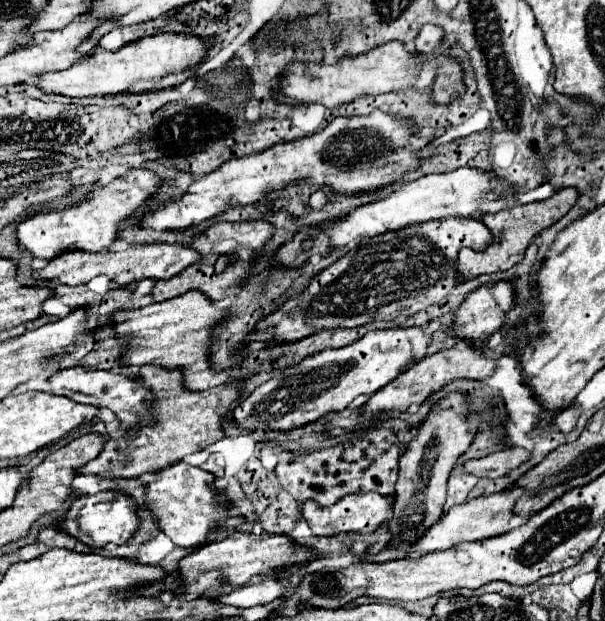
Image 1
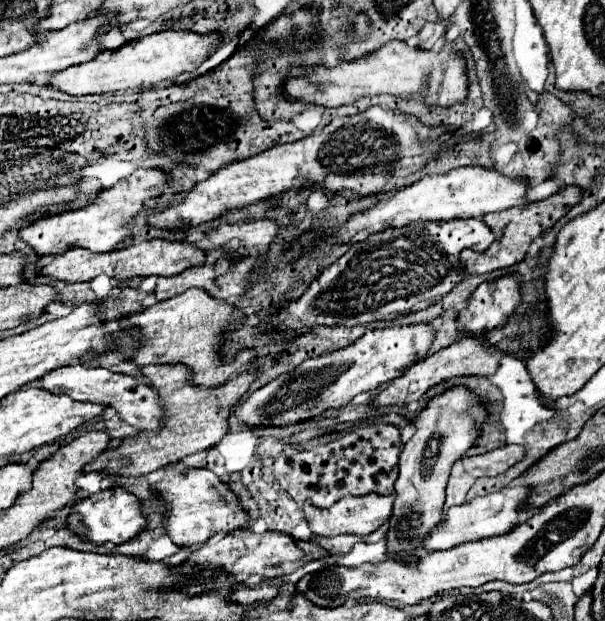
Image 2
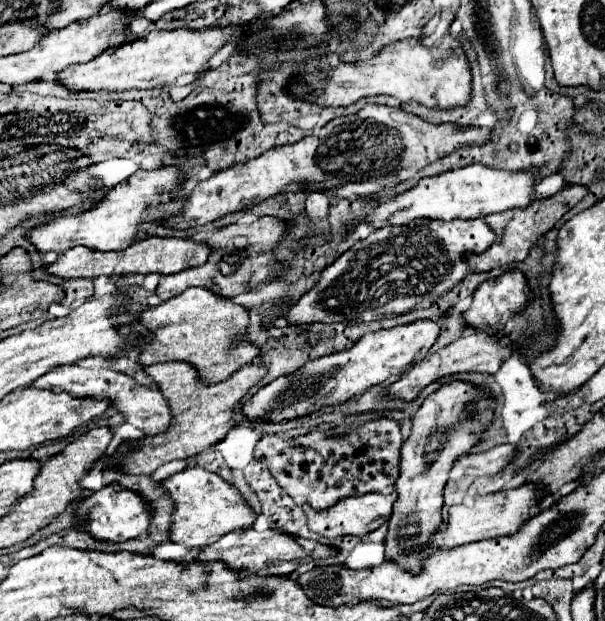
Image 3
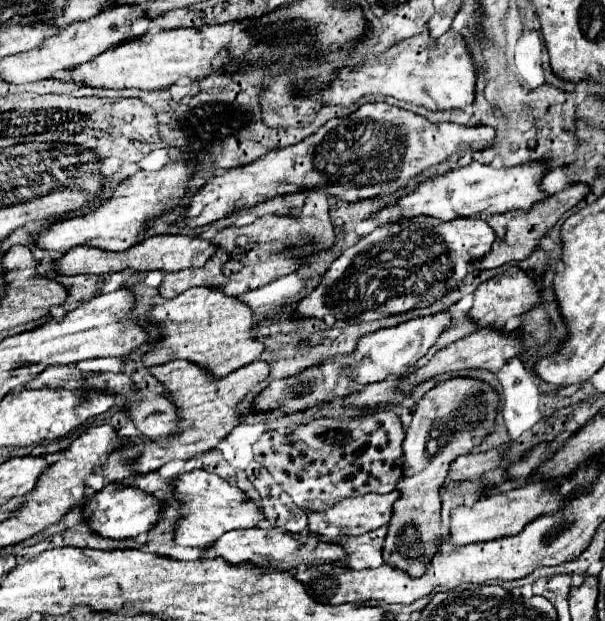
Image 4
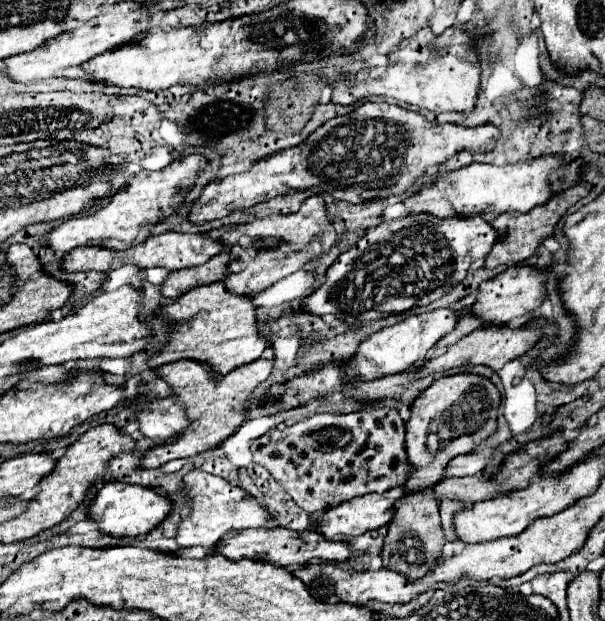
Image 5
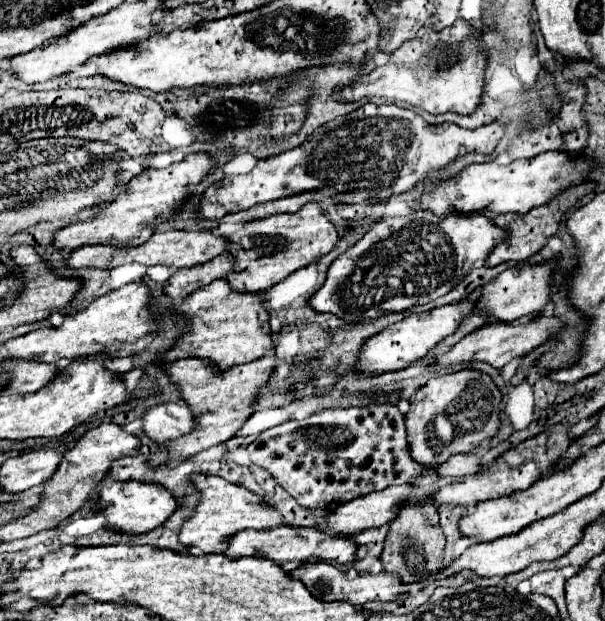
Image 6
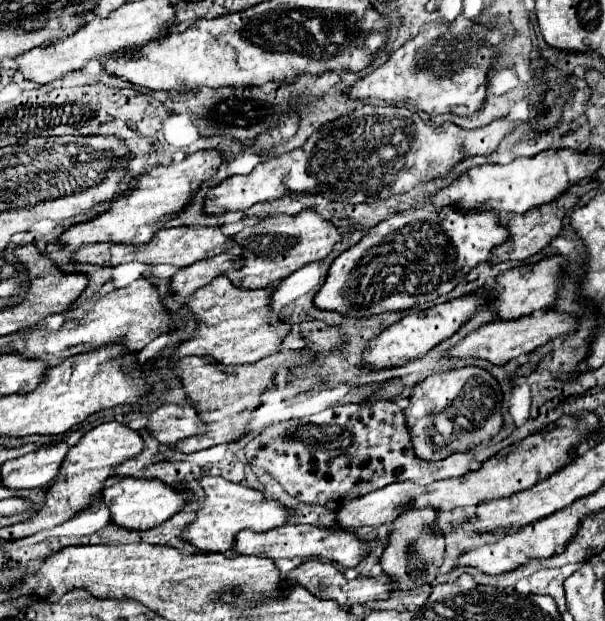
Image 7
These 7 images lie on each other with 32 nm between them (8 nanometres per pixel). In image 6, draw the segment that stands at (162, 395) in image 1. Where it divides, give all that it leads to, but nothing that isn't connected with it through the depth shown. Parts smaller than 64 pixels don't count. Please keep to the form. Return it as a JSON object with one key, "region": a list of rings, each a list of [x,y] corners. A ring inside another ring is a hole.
{"region":[[[274,354],[274,356],[264,356],[256,362],[242,364],[242,366],[232,366],[232,368],[226,368],[226,370],[220,370],[218,366],[210,364],[208,360],[200,360],[200,358],[182,358],[182,360],[176,360],[176,362],[168,364],[166,370],[172,376],[172,380],[178,384],[186,404],[194,412],[194,416],[198,420],[198,428],[196,428],[196,432],[176,440],[176,444],[160,446],[150,456],[148,462],[152,466],[158,466],[158,464],[168,462],[174,456],[192,456],[196,452],[202,452],[206,448],[212,448],[212,446],[222,444],[222,442],[230,440],[232,436],[236,436],[234,434],[236,428],[234,430],[232,428],[222,428],[222,424],[228,424],[230,420],[238,420],[244,414],[250,414],[246,408],[256,404],[256,394],[264,384],[268,384],[270,374],[278,366],[278,360],[280,358]]]}

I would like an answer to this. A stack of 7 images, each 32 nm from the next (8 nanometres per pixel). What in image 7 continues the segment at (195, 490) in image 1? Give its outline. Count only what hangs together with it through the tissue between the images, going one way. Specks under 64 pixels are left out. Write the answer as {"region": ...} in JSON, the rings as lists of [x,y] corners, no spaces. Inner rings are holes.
{"region":[[[204,476],[200,478],[200,484],[206,490],[206,502],[198,510],[196,520],[184,532],[184,540],[200,548],[202,552],[226,552],[234,546],[236,534],[240,530],[268,532],[272,528],[284,526],[292,518],[292,512],[280,506],[278,500],[268,500],[262,492],[244,484],[234,484],[218,476]]]}

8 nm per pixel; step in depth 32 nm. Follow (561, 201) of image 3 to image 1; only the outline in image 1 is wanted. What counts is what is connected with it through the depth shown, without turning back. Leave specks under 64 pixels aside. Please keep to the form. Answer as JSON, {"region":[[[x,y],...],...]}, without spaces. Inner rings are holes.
{"region":[[[560,188],[556,190],[550,198],[542,202],[532,202],[532,204],[518,204],[508,210],[496,212],[496,214],[484,214],[482,222],[488,226],[488,230],[494,236],[494,242],[484,250],[484,252],[474,252],[470,248],[460,250],[458,254],[458,274],[460,278],[472,278],[480,274],[492,274],[498,270],[508,270],[514,264],[522,262],[524,252],[528,244],[532,242],[534,236],[538,236],[542,230],[550,228],[556,220],[560,220],[578,200],[578,190],[576,188]]]}

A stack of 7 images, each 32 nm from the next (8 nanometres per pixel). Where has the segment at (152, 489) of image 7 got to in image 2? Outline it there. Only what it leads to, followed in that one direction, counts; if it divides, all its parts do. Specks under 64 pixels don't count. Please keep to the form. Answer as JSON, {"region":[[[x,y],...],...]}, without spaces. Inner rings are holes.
{"region":[[[114,486],[114,488],[102,490],[98,494],[86,496],[80,502],[76,502],[76,506],[72,508],[72,514],[68,518],[68,528],[96,544],[106,544],[106,542],[122,544],[122,542],[136,538],[140,532],[144,532],[146,518],[140,512],[140,508],[142,508],[142,504],[134,494],[130,494],[128,490],[124,490],[120,486]]]}

